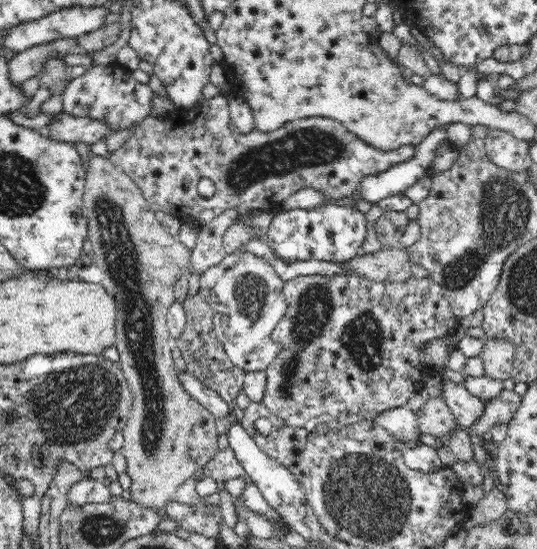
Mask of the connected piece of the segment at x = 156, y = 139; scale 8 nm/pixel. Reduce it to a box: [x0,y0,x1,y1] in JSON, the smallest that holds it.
[111,95,416,227]

